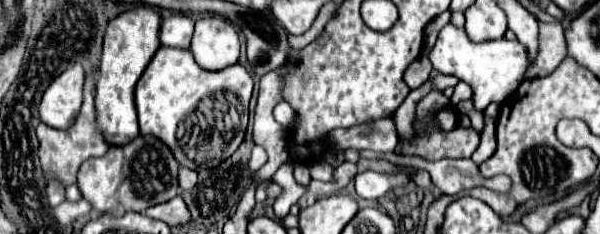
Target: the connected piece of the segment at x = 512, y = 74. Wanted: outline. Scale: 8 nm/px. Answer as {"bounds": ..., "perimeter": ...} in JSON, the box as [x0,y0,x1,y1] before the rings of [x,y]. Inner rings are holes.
{"bounds":[429,24,529,112],"perimeter":[[[447,24],[441,28],[434,47],[430,50],[429,60],[435,70],[441,74],[453,74],[467,82],[473,88],[473,106],[475,110],[483,112],[491,102],[503,102],[511,96],[517,86],[523,82],[523,74],[527,70],[529,54],[527,48],[519,40],[493,40],[493,42],[471,42],[463,28],[455,28]]]}

